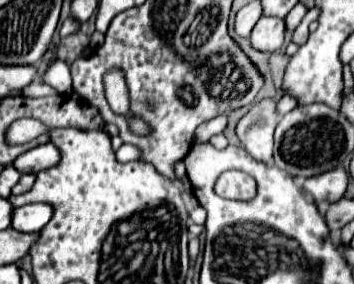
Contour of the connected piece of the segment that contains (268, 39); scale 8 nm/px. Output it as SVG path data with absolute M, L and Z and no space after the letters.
M261 17L251 31L251 43L259 51L273 53L281 49L285 41L285 19L275 19L275 17Z

